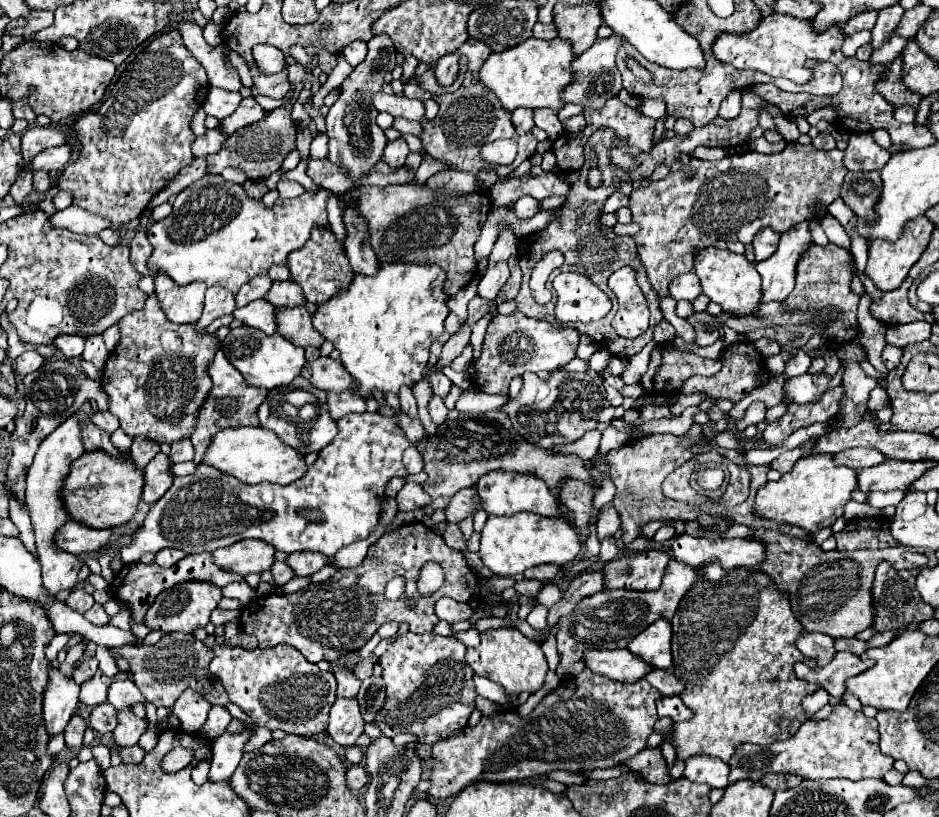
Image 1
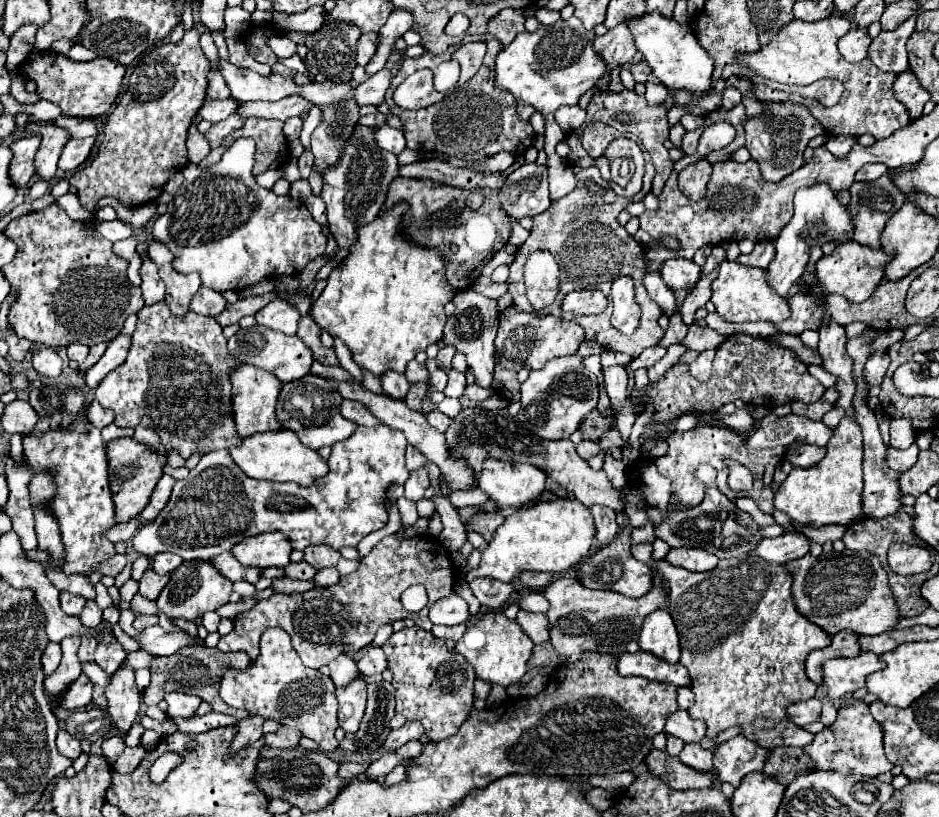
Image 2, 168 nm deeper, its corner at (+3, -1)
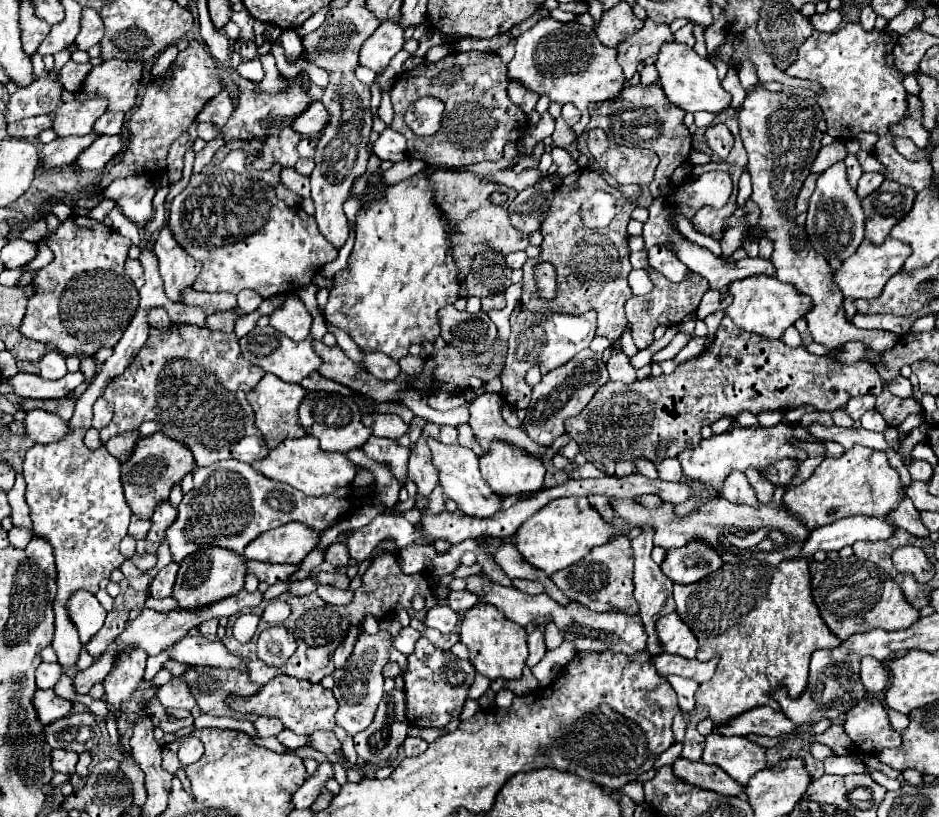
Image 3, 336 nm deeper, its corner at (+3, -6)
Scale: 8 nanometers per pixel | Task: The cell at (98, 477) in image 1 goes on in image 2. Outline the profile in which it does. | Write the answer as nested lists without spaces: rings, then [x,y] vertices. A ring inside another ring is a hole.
[[[123,437],[107,443],[107,457],[111,457],[111,489],[115,497],[117,521],[129,521],[147,507],[149,497],[163,475],[167,459],[157,449],[143,445],[133,437]]]

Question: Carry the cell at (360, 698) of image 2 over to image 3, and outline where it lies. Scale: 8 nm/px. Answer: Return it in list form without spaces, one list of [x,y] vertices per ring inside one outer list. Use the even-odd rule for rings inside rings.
[[[383,630],[375,636],[369,636],[369,634],[363,632],[357,638],[355,650],[353,650],[351,658],[345,662],[345,666],[341,670],[333,672],[333,678],[335,678],[333,694],[339,702],[339,710],[335,714],[337,726],[347,730],[351,736],[365,730],[373,722],[377,704],[383,696],[383,674],[381,674],[381,670],[389,662],[389,656],[387,656],[387,646],[389,644],[391,644],[391,636]]]

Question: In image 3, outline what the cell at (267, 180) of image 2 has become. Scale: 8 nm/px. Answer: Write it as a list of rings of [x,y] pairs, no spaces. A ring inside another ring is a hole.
[[[283,168],[281,170],[281,184],[285,184],[289,190],[293,190],[295,194],[299,194],[301,198],[310,197],[309,178],[301,176],[295,168]]]

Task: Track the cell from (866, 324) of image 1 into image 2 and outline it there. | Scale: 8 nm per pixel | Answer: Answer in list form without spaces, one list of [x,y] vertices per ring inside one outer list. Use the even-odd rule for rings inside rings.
[[[889,175],[877,181],[851,185],[851,215],[855,217],[855,241],[871,249],[881,247],[881,231],[885,223],[903,207],[905,195],[897,189]]]

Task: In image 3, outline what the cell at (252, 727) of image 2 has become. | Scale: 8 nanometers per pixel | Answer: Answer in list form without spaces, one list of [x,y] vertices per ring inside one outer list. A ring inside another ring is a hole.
[[[261,716],[261,718],[255,720],[255,730],[257,730],[259,736],[275,736],[277,732],[283,730],[283,724],[277,718]]]

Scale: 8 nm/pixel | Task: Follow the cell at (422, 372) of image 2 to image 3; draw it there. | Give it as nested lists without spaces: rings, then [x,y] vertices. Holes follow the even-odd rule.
[[[407,356],[407,358],[399,360],[399,366],[401,366],[401,372],[405,372],[407,376],[413,378],[423,372],[423,362],[425,362],[423,356]]]

